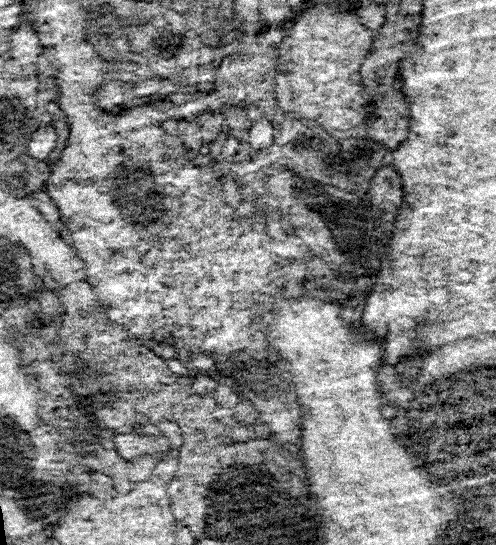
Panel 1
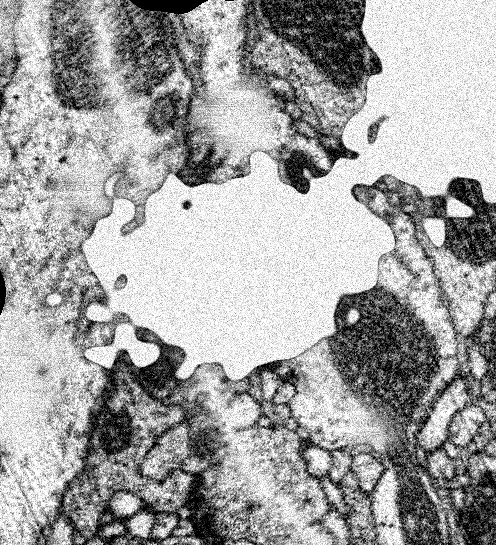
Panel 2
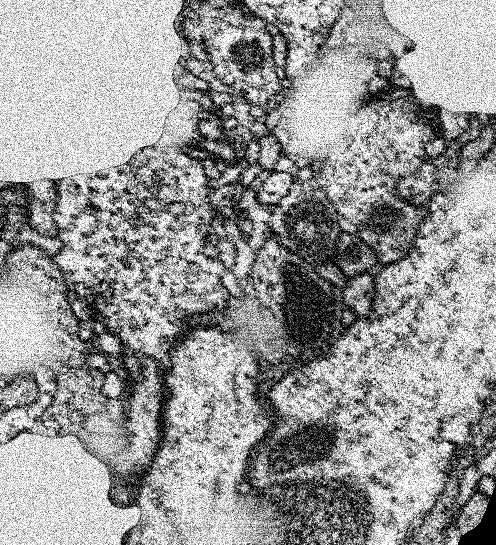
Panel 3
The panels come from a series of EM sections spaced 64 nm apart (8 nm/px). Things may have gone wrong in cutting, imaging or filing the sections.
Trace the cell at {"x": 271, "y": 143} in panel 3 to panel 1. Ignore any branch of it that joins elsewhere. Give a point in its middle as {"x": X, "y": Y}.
{"x": 235, "y": 121}

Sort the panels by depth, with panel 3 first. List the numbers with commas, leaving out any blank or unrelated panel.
3, 1, 2

